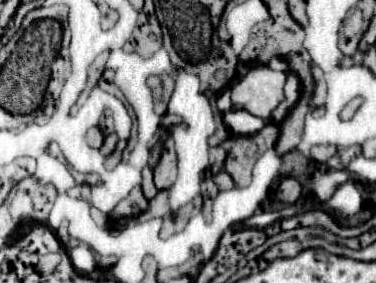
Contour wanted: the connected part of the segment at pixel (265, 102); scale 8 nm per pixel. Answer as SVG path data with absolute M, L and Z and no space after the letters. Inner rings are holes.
M266 65L252 67L246 77L232 87L234 109L244 109L256 117L268 119L284 99L284 83L288 73L272 71Z

